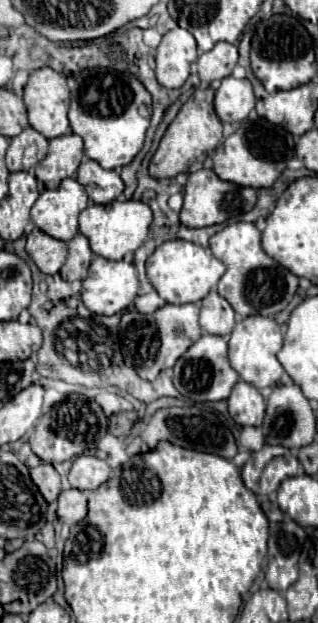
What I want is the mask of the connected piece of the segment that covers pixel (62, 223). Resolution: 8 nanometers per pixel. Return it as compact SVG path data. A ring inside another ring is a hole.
M65 178L55 190L45 190L31 208L31 220L45 234L69 242L77 234L79 212L87 206L85 188Z

